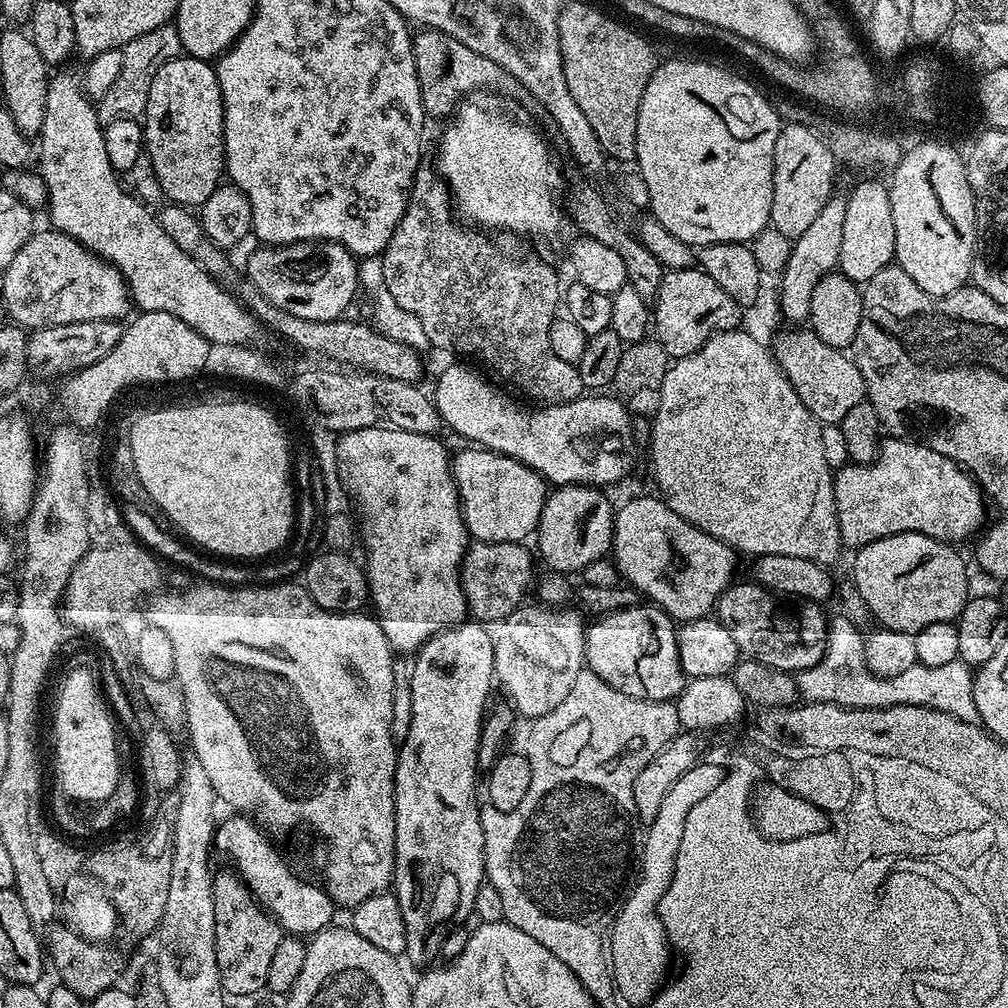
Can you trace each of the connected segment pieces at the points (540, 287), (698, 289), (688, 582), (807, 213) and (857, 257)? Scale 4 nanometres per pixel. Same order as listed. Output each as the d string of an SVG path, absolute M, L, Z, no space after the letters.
M432 166L417 168L416 176L412 179L412 189L408 191L408 204L404 207L402 218L378 260L382 266L382 274L386 278L386 290L390 290L390 298L394 298L394 302L398 302L398 306L402 306L402 310L410 310L410 314L414 314L414 318L418 318L418 322L422 322L422 330L426 330L426 338L433 349L441 348L444 352L457 352L460 355L457 357L467 358L469 361L477 360L477 362L472 362L479 365L493 381L499 382L505 389L511 390L517 397L523 398L525 401L547 406L549 404L565 404L585 395L586 389L579 367L570 362L562 362L562 358L558 358L558 354L554 354L554 350L550 350L550 326L553 320L557 319L558 309L562 304L562 284L560 288L559 274L546 261L539 260L536 256L519 256L514 249L507 248L504 244L495 244L488 237L491 235L485 234L483 231L473 230L468 226L459 228L455 219L457 220L454 215L452 193L448 191L448 185L440 179L440 173Z
M693 266L690 268L677 268L675 270L668 270L663 273L661 278L661 288L654 303L654 338L662 345L666 350L666 354L669 358L679 358L681 356L689 356L694 354L702 346L706 346L706 342L710 338L714 338L720 332L730 332L741 327L740 324L740 312L742 312L742 306L738 302L734 302L734 298L730 298L730 294L726 294L726 290L722 290L722 286L718 286L718 282L714 282L714 278L710 278L710 274L706 274L699 266Z
M653 494L653 496L636 496L633 500L628 500L624 505L617 507L614 512L614 519L612 521L612 551L610 553L611 559L615 560L616 568L620 571L621 577L631 587L635 588L641 597L646 598L649 596L651 603L655 607L660 608L664 612L667 612L676 622L687 622L689 620L699 620L707 617L709 613L715 609L717 600L720 599L721 594L728 589L728 585L733 583L734 577L732 576L736 572L736 559L738 559L738 553L735 548L729 546L726 542L722 542L718 538L714 538L710 534L706 534L702 530L698 530L690 522L686 522L678 514L674 514L674 510L670 510L670 506L664 503L663 499L659 495Z
M784 124L778 134L778 142L774 142L774 170L772 171L772 205L770 206L770 224L781 234L786 234L794 241L809 228L814 218L822 211L822 206L834 194L832 188L836 184L836 155L822 142L822 138L813 128L801 124Z
M864 178L861 184L856 184L852 188L852 192L847 193L848 201L846 202L846 223L842 229L842 254L840 255L840 262L838 265L838 270L846 278L850 278L854 281L857 286L863 286L868 283L870 278L874 278L874 274L878 274L878 270L885 268L887 264L893 263L896 254L896 243L894 242L894 210L890 206L890 194L888 193L888 184L882 182L879 184L879 179L876 178Z

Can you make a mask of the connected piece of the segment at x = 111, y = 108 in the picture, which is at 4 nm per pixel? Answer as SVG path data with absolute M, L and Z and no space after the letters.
M171 23L150 30L124 45L122 70L118 70L118 78L114 78L110 90L106 90L106 94L99 97L98 100L96 113L101 125L109 124L115 120L135 120L143 117L146 102L150 98L150 82L154 82L154 74L158 74L158 70L166 61L176 59L181 52L180 39Z

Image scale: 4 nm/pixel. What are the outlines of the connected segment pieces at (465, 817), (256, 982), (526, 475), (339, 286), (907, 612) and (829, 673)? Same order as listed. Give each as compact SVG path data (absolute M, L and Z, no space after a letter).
M465 621L432 635L415 653L413 660L410 722L396 758L396 861L390 888L398 898L398 906L402 906L402 922L406 922L404 956L409 965L417 964L420 970L424 970L435 961L432 959L440 956L444 935L455 921L452 919L459 914L460 907L473 903L480 885L486 880L481 805L476 804L476 775L480 770L477 766L477 752L481 722L489 703L490 688L495 681L491 631L483 623Z
M217 871L212 882L221 986L229 997L252 996L255 992L263 993L268 987L270 961L274 959L274 950L278 950L280 945L282 929L267 908L260 905L260 901L253 896L239 875L235 871L227 871Z
M468 446L465 449L465 452L460 452L457 456L455 453L451 461L452 477L460 495L460 513L464 515L464 524L468 528L469 537L482 544L490 542L519 544L527 541L527 536L529 539L540 525L542 506L550 491L544 477L539 476L532 468L527 468L522 462L503 456L501 452L489 452L488 449L479 446Z
M310 240L302 244L260 246L248 256L246 275L266 297L271 307L281 307L293 316L308 320L339 320L358 296L358 260L335 240Z
M903 532L890 534L886 538L878 538L866 546L855 549L852 560L851 583L868 607L871 619L882 628L895 632L921 632L926 626L934 626L934 622L955 621L964 605L970 599L968 592L968 568L964 560L955 552L951 543L935 540L926 534Z
M833 615L822 658L814 662L814 666L795 673L799 699L810 704L836 704L840 708L889 708L913 704L945 712L962 722L980 724L978 706L974 706L974 672L963 660L946 662L946 666L916 663L902 674L879 676L866 666L865 639L865 633L849 616Z

